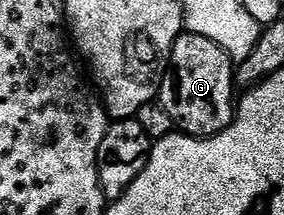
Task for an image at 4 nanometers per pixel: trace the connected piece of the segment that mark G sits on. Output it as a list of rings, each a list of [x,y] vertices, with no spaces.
[[[187,31],[181,33],[172,48],[172,60],[167,74],[160,85],[158,103],[170,115],[173,126],[189,137],[213,137],[227,129],[234,116],[234,62],[226,50],[218,43],[206,39],[202,35],[194,35]]]

